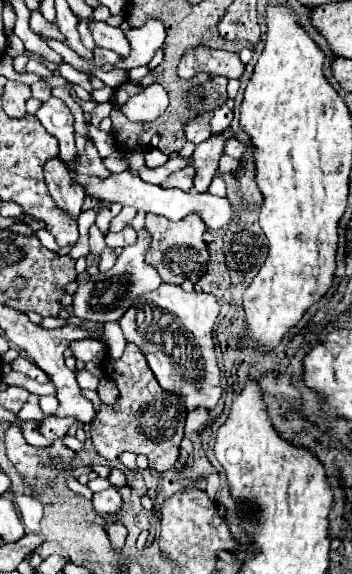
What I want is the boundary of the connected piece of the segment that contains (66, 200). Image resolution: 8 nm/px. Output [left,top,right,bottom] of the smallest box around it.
[44,157,86,217]

